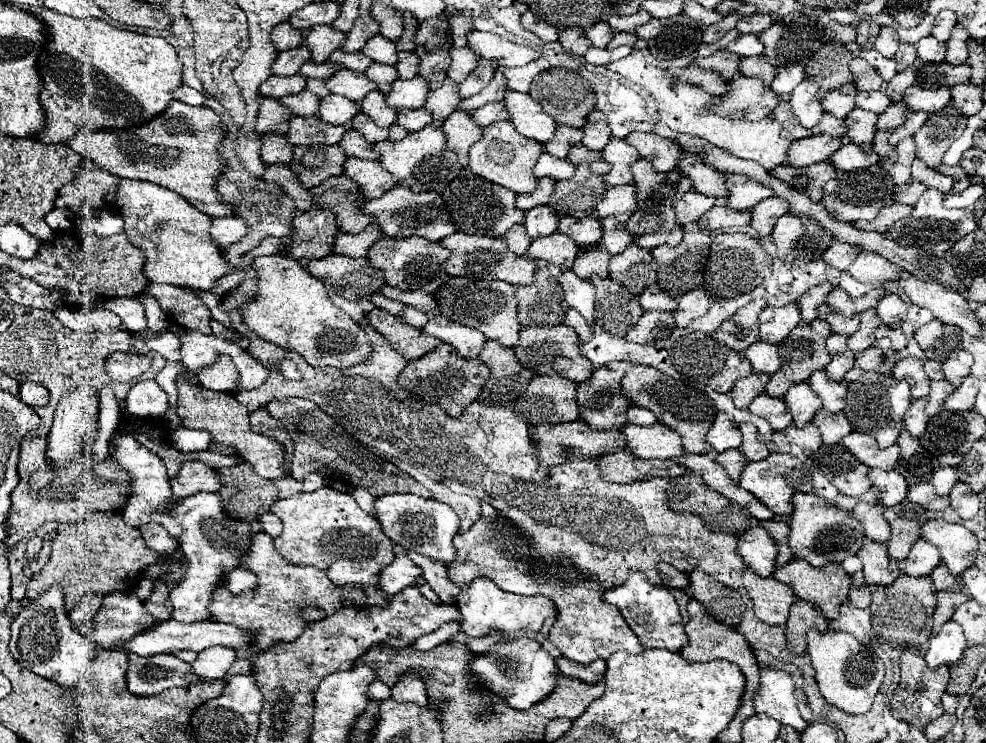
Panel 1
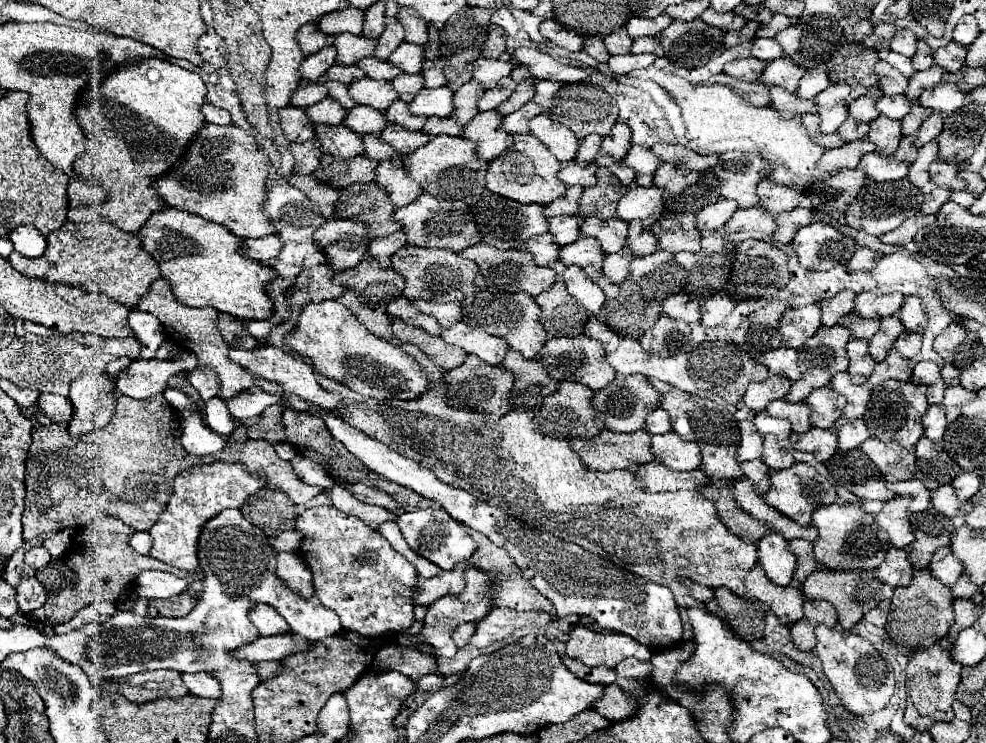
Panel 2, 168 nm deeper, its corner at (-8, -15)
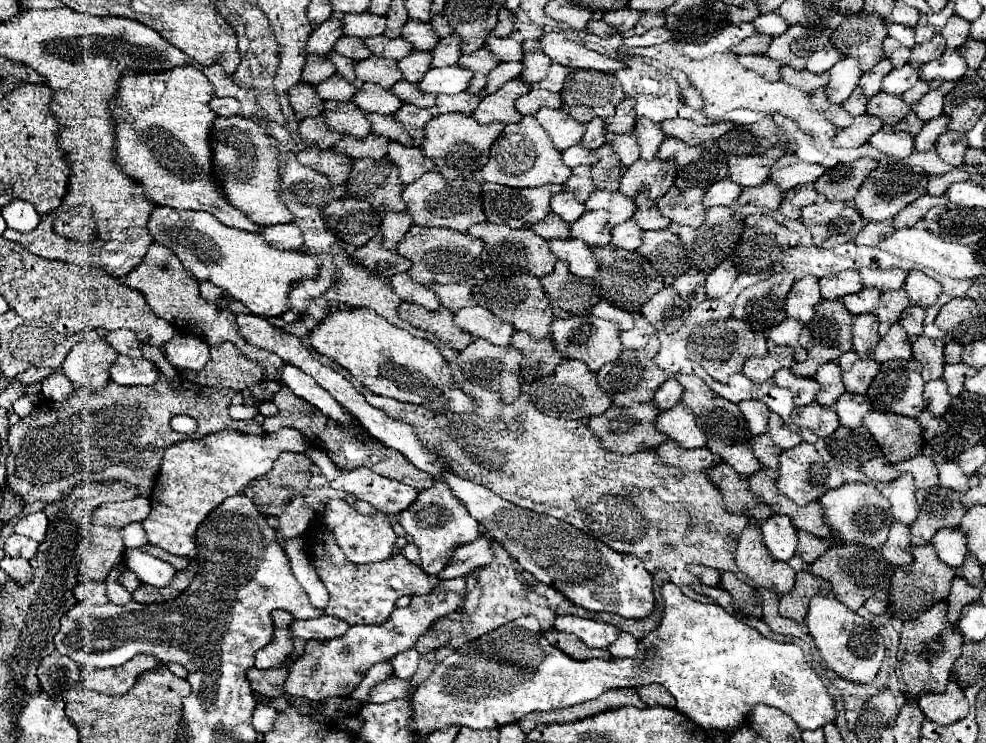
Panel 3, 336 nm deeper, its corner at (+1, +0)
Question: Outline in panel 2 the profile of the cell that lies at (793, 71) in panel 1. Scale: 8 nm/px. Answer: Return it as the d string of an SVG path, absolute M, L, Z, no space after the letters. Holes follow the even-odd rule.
M807 73L801 83L799 83L799 97L803 99L813 99L815 95L819 95L823 89L829 87L829 75L827 73Z

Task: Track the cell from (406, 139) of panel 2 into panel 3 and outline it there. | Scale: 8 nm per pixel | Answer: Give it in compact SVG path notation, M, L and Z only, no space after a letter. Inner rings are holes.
M404 104L398 112L392 114L394 120L402 122L406 132L414 138L414 140L420 140L422 138L422 130L424 130L424 124L434 118L436 112L430 108L430 110L420 110L416 106L410 106L410 104Z

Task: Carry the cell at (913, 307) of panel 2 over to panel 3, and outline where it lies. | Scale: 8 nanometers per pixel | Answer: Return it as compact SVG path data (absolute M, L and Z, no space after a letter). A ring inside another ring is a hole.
M912 270L906 276L904 290L908 292L908 298L912 304L920 304L922 308L928 308L936 302L938 294L940 294L940 284L934 282L930 276L926 276L918 270Z

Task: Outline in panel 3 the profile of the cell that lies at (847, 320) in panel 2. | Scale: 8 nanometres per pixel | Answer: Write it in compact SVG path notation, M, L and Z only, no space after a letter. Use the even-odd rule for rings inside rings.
M862 288L860 292L856 294L850 294L850 296L844 296L842 302L844 306L848 308L850 314L858 316L858 314L868 314L868 312L874 312L874 308L878 306L878 290L874 288Z

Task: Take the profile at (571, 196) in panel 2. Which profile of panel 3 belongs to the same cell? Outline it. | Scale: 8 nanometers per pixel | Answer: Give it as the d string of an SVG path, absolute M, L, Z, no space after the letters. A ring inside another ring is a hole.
M588 166L574 168L570 180L564 186L560 186L560 190L562 192L570 190L570 192L574 192L574 196L578 196L578 202L584 202L590 196L590 192L596 190L592 184L592 178L590 178L590 168Z

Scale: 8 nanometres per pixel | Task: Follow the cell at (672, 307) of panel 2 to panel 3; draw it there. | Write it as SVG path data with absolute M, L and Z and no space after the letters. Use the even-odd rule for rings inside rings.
M704 272L686 273L675 278L673 287L690 306L695 306L707 299L705 282L706 273Z

